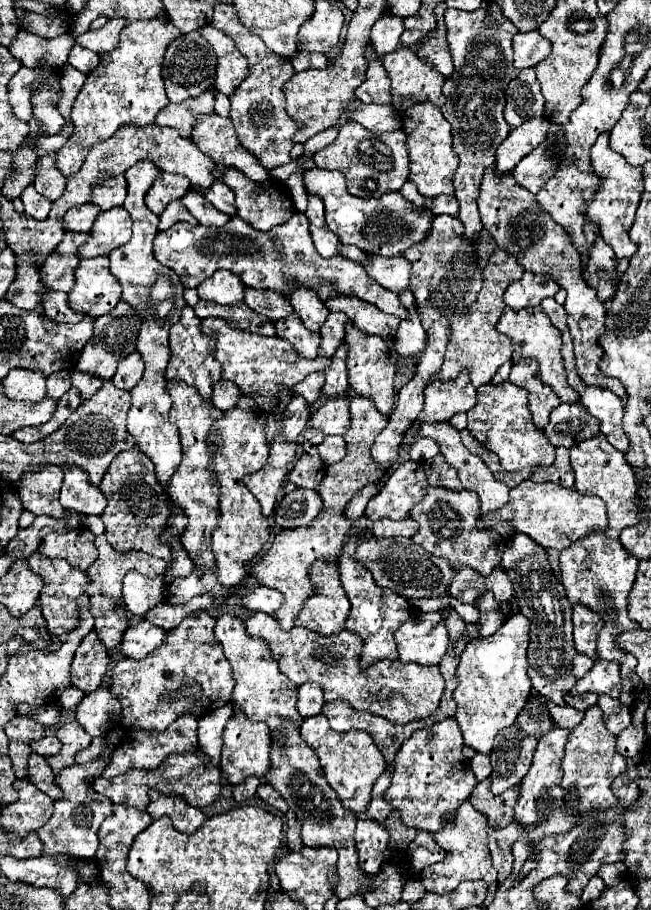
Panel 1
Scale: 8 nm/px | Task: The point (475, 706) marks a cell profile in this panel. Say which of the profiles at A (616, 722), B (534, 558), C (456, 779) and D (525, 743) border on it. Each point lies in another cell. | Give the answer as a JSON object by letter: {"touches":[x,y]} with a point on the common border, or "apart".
{"A":"apart","B":{"touches":[526,651]},"C":{"touches":[459,729]},"D":{"touches":[497,733]}}

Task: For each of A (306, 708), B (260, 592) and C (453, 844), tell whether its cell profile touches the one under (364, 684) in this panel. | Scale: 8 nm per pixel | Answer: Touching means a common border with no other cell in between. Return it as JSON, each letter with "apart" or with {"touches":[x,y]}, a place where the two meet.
{"A":{"touches":[319,684]},"B":{"touches":[262,613]},"C":"apart"}

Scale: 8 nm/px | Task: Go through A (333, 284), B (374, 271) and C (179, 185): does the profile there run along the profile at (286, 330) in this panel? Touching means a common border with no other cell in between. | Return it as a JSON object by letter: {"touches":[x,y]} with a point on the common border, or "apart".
{"A":"apart","B":"apart","C":"apart"}

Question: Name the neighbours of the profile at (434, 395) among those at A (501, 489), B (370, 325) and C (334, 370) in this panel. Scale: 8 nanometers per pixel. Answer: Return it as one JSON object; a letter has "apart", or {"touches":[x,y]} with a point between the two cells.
{"A":{"touches":[433,422]},"B":"apart","C":"apart"}

